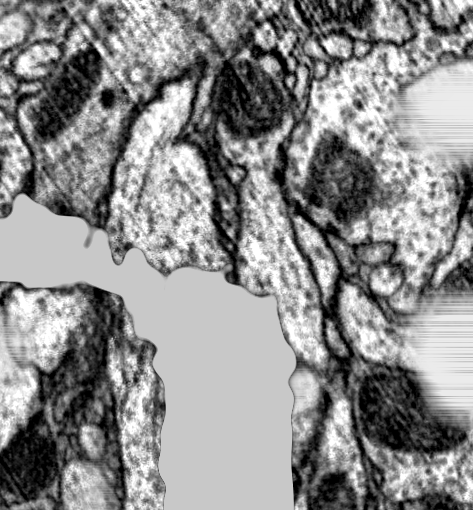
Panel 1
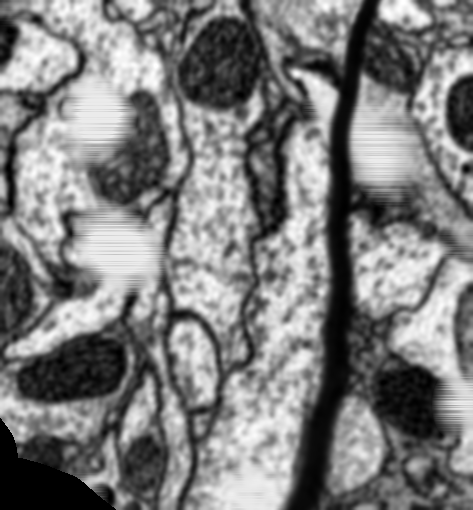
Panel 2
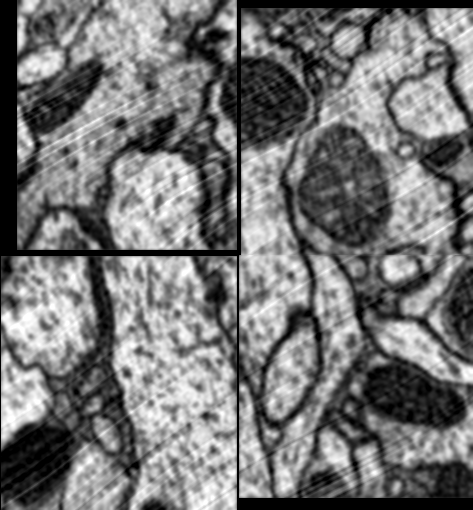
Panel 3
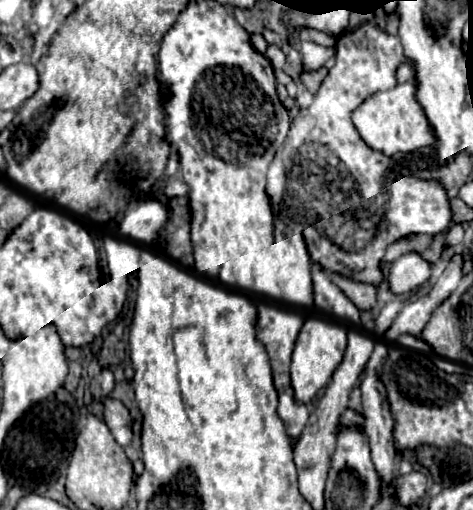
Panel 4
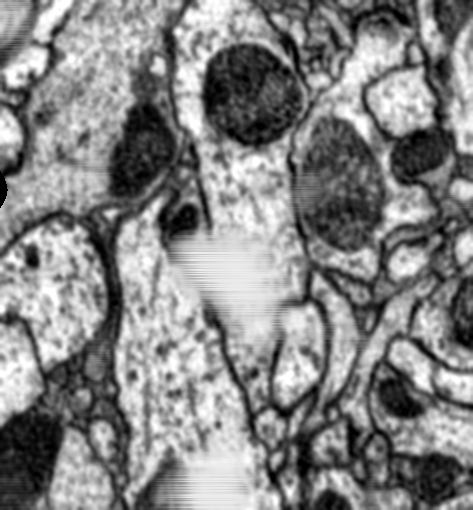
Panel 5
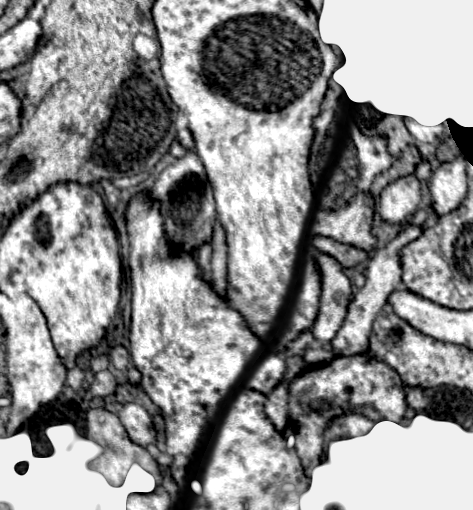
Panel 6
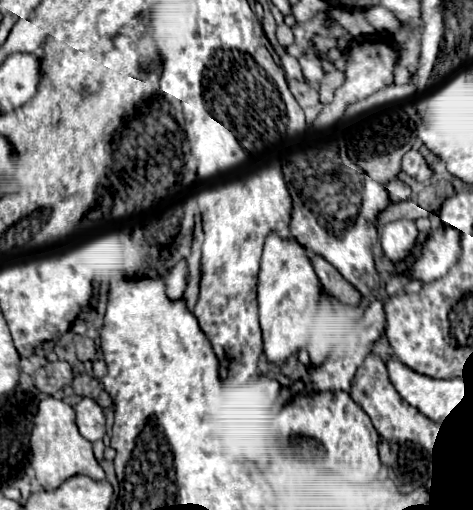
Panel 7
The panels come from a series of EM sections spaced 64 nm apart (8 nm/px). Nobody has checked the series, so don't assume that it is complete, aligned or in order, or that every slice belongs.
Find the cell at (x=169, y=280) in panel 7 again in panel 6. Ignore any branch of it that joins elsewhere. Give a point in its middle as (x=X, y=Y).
(x=203, y=258)

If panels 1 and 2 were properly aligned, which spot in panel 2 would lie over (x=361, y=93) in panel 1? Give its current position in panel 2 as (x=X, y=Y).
(x=111, y=58)

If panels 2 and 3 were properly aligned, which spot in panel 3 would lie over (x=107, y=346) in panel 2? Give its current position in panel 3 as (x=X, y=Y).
(x=379, y=372)

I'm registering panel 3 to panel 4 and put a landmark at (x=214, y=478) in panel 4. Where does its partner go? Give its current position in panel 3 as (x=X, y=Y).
(x=202, y=481)

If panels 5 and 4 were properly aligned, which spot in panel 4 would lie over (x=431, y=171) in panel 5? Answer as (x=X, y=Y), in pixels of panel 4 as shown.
(x=438, y=177)

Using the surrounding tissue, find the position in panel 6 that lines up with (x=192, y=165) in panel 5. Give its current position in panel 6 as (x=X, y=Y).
(x=192, y=136)

